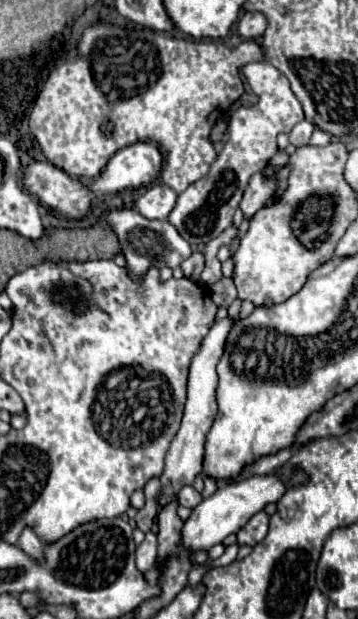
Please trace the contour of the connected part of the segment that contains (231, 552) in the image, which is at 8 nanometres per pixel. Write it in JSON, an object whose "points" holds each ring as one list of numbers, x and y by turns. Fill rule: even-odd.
{"points":[[230,544,230,546,226,546,226,552,220,556,220,558,216,558,216,560,208,560,208,564,212,564,212,566,226,566,226,564,230,564,232,560,236,560,236,556,238,556,238,544]]}

